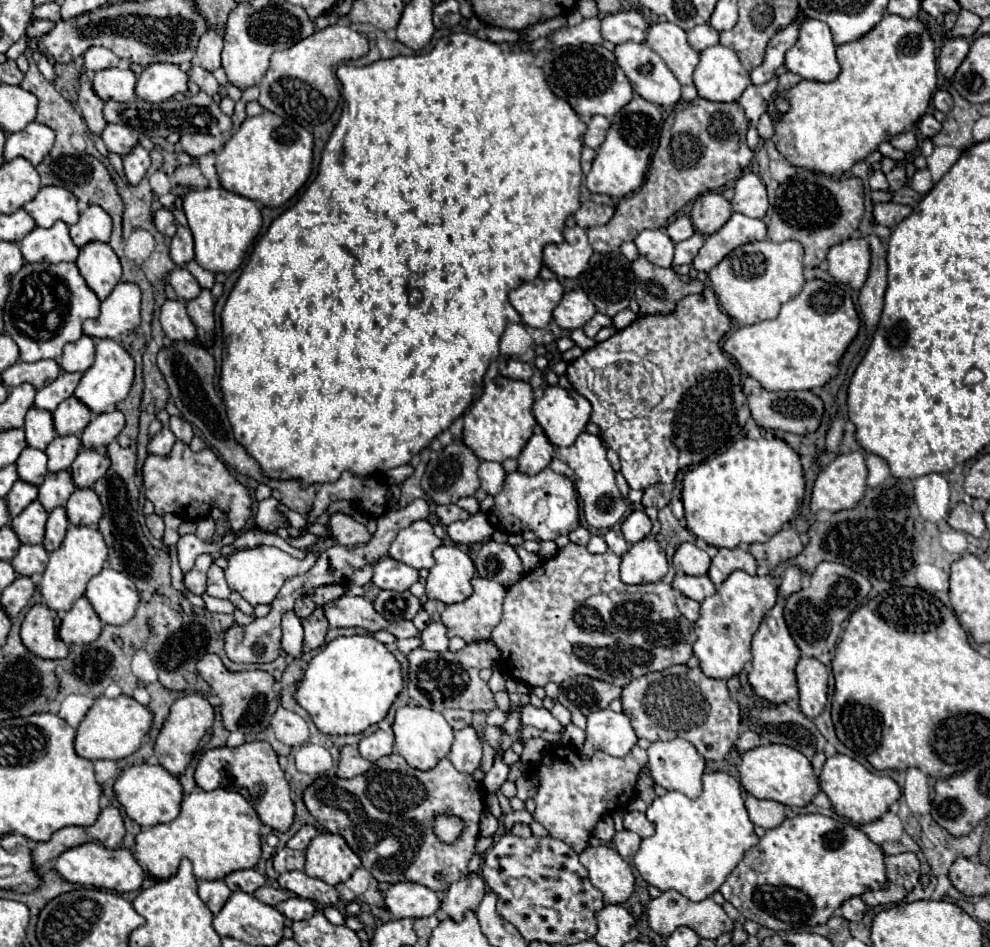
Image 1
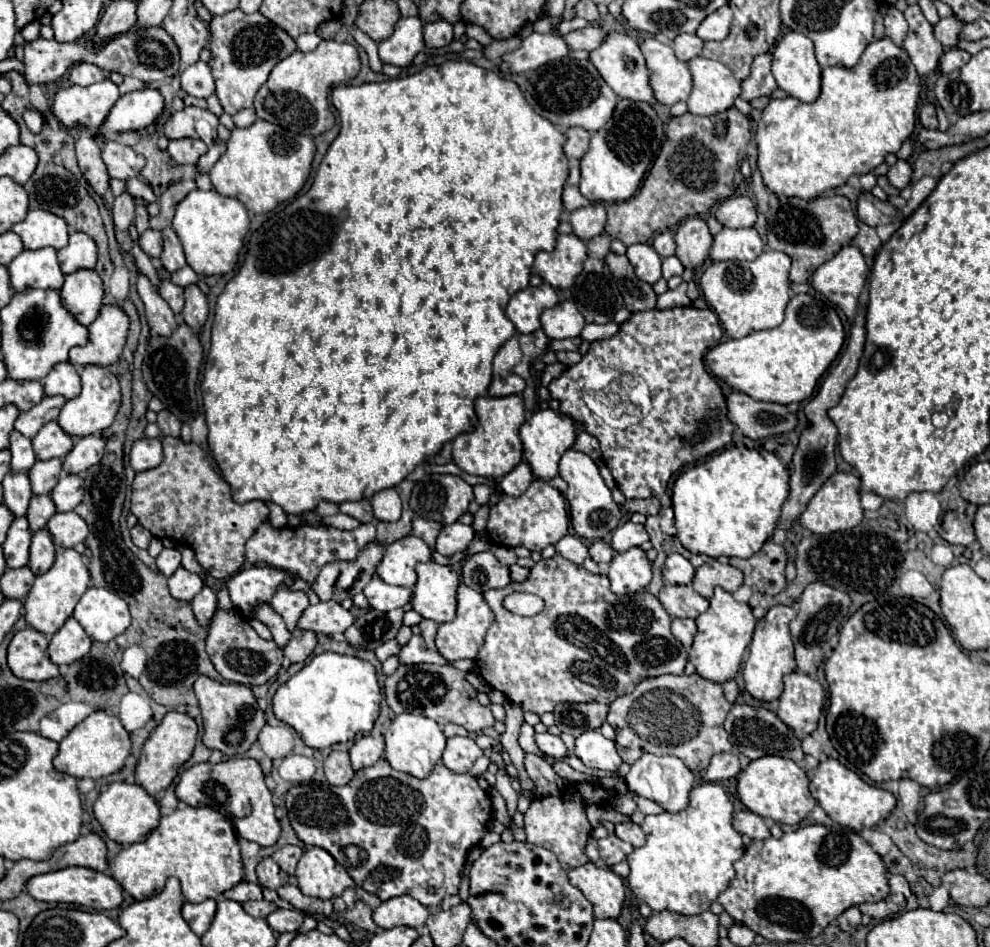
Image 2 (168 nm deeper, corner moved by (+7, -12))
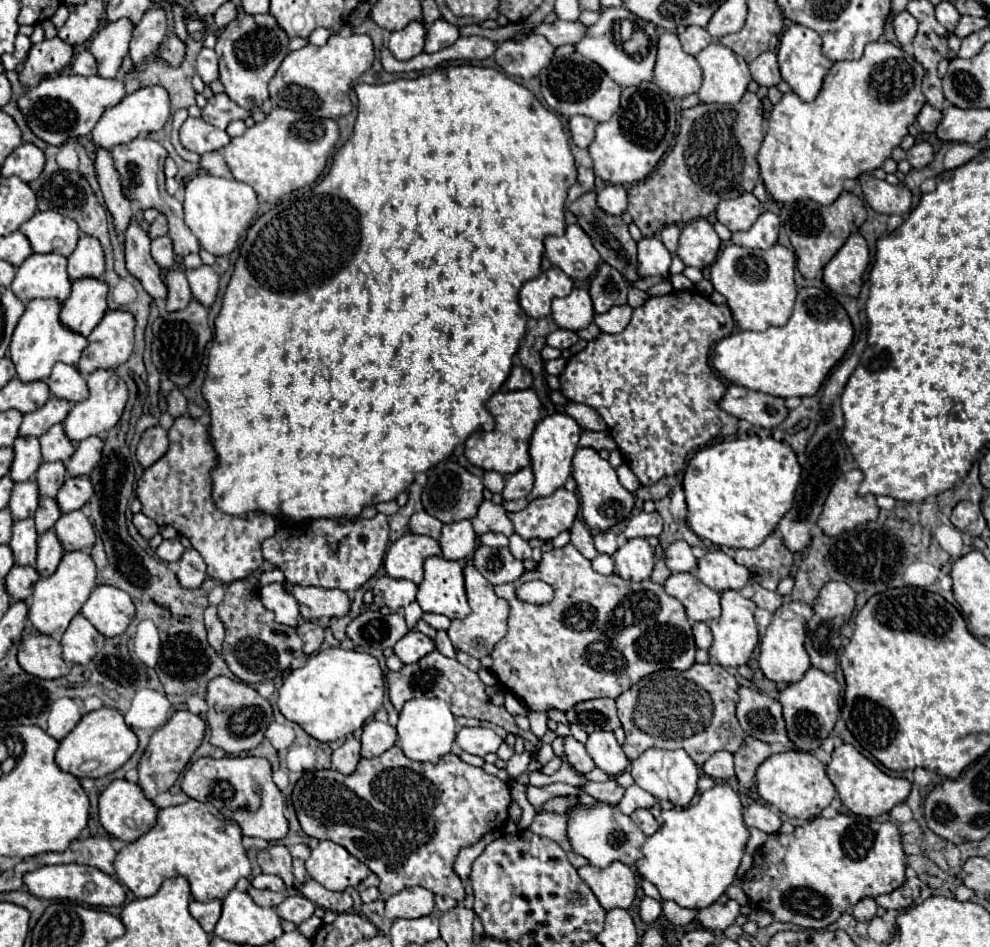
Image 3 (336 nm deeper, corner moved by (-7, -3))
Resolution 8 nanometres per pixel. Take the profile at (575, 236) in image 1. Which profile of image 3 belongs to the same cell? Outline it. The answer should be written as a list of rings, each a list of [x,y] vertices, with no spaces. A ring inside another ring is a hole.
[[[567,225],[565,235],[547,237],[543,243],[547,259],[571,279],[587,279],[599,265],[601,257],[579,225]]]

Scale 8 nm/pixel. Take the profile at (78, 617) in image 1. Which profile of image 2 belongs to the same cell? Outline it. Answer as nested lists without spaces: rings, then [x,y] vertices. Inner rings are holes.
[[[69,618],[51,638],[49,642],[49,658],[53,664],[73,664],[75,660],[81,660],[91,650],[93,640],[87,636],[87,632],[81,628],[81,624],[75,618]]]

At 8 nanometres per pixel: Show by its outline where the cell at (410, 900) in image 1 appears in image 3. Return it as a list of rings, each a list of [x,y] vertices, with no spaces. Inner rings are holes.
[[[407,887],[385,899],[387,919],[417,919],[433,911],[433,893],[425,887]]]

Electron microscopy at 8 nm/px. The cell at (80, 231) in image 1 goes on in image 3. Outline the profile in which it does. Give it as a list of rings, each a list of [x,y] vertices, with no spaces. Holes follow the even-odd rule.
[[[81,235],[77,249],[69,257],[69,265],[67,265],[67,275],[71,283],[85,277],[99,279],[103,275],[103,269],[105,269],[105,261],[99,241],[89,235]]]

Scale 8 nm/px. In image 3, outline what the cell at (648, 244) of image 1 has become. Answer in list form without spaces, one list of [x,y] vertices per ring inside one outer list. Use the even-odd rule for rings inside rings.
[[[643,237],[637,243],[637,263],[639,263],[639,275],[667,275],[671,265],[671,253],[665,249],[665,245],[657,237]]]

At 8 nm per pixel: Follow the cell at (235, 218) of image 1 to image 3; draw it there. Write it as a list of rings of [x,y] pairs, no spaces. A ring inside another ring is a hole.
[[[203,173],[195,175],[185,187],[185,223],[197,237],[199,245],[213,255],[229,255],[237,247],[241,235],[251,227],[257,207],[257,193],[247,183],[235,179],[229,181]]]

